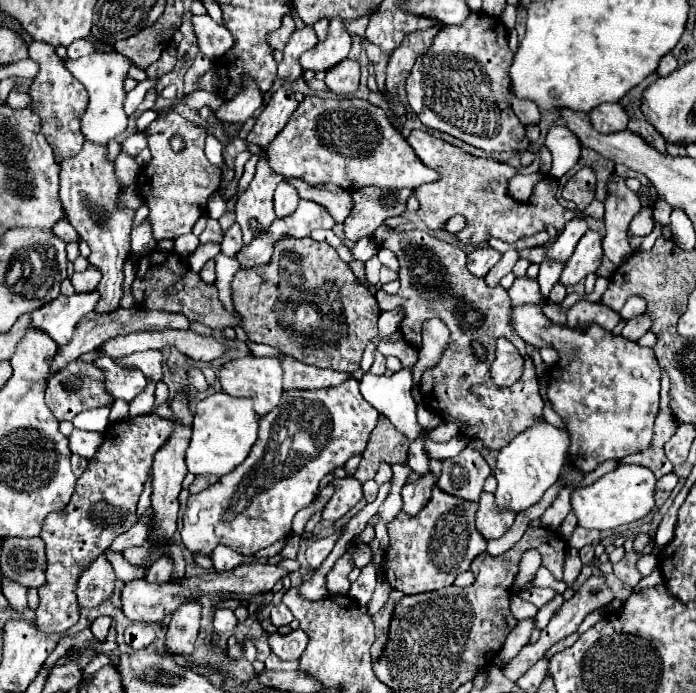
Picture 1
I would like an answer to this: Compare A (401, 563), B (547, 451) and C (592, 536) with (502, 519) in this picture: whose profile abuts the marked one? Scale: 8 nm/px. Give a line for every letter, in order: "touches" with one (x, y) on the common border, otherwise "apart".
A: touches (475, 526)
B: touches (497, 508)
C: apart

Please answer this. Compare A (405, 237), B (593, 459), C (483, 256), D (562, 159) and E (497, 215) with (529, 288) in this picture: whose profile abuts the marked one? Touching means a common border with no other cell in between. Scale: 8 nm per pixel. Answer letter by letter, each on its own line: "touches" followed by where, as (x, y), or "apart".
A: touches (509, 298)
B: touches (526, 303)
C: apart
D: apart
E: apart

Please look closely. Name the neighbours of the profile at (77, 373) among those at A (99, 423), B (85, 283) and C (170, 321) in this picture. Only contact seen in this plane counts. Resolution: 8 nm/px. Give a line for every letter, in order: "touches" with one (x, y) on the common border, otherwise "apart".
A: touches (90, 409)
B: apart
C: touches (63, 368)

